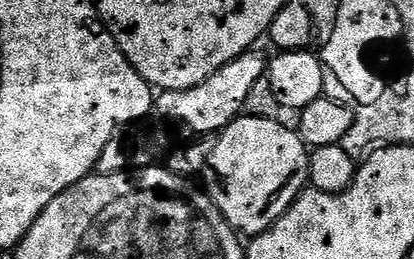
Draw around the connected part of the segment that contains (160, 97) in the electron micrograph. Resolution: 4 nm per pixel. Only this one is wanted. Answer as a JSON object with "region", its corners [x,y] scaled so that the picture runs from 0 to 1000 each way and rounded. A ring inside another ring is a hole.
{"region":[[[618,189],[587,197],[565,236],[536,251],[536,266],[498,297],[488,328],[437,351],[386,351],[372,382],[374,440],[386,440],[444,537],[464,537],[471,521],[529,525],[541,494],[582,456],[604,344],[614,344],[623,309],[640,301],[650,232],[635,228],[623,201]]]}

